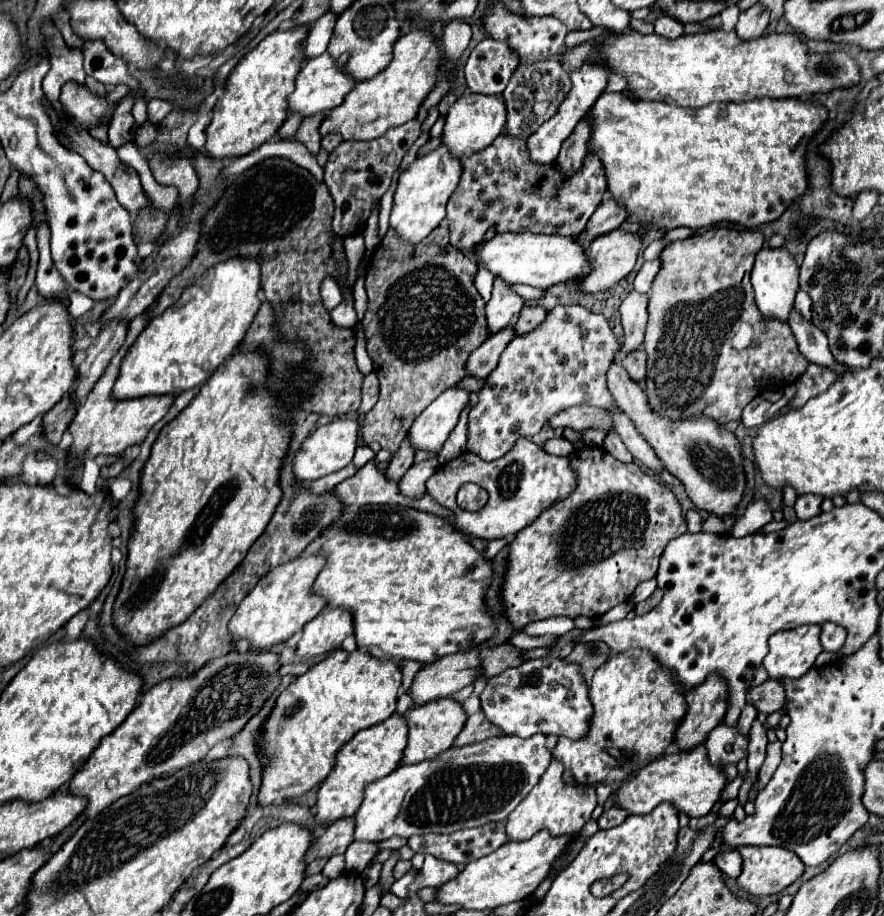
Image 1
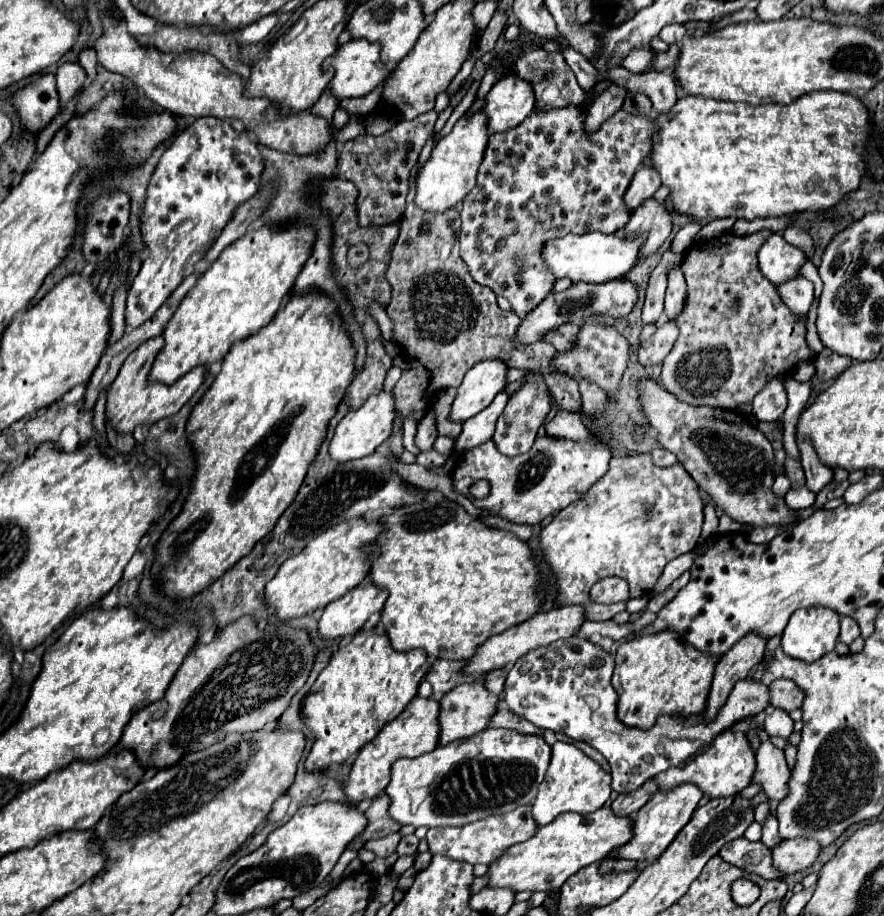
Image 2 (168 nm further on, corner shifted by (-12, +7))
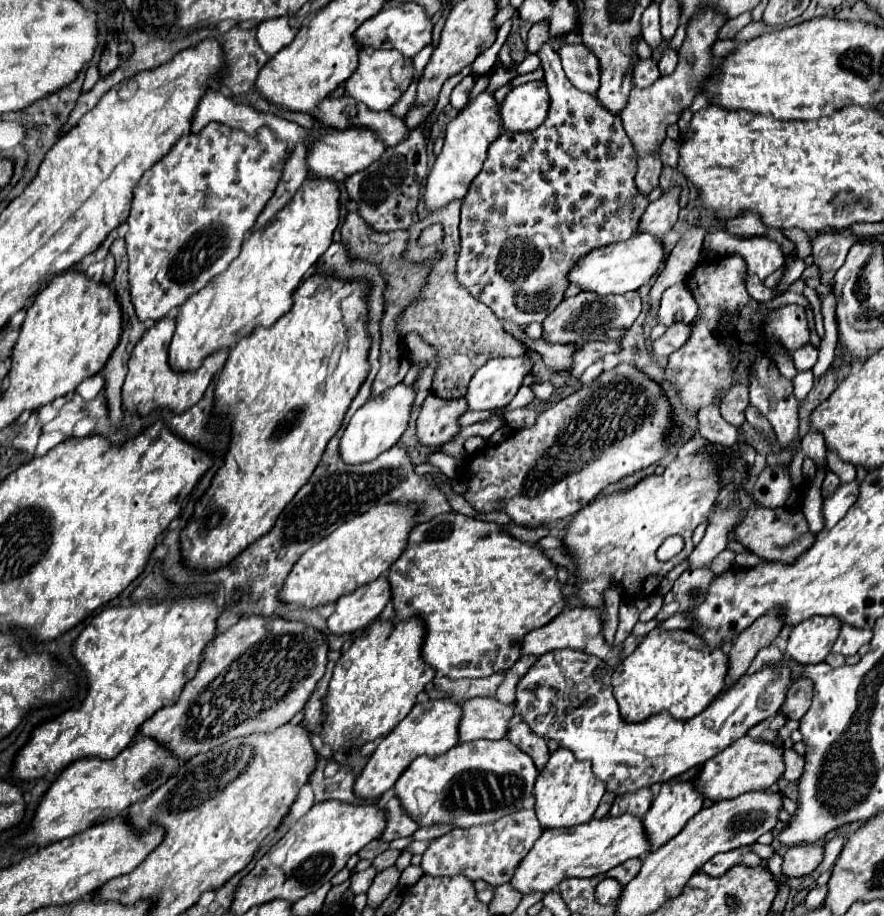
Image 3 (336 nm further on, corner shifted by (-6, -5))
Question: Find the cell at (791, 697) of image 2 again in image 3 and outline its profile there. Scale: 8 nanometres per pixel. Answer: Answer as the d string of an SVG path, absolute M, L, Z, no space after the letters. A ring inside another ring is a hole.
M799 676L799 680L795 680L787 690L787 698L785 704L781 706L781 714L785 714L791 720L801 720L807 708L811 706L811 696L813 696L811 680L807 680L807 676Z

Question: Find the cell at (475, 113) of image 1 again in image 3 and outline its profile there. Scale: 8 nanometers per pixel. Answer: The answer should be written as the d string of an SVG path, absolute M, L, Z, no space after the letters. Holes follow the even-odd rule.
M543 80L513 88L501 104L503 128L509 132L527 132L543 124L549 110L549 92Z

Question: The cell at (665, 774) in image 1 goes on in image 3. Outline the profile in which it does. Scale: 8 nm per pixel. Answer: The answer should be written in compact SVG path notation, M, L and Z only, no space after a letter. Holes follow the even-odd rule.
M743 736L703 764L703 770L699 772L695 786L705 798L727 800L727 798L737 798L739 794L745 792L767 790L783 778L783 772L785 772L783 746L775 746L775 742L753 740L749 736Z

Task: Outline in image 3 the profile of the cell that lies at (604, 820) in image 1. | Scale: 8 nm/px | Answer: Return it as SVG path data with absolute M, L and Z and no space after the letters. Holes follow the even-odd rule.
M639 788L639 792L629 792L627 796L617 796L611 806L611 816L633 814L643 818L651 806L653 794L649 788Z

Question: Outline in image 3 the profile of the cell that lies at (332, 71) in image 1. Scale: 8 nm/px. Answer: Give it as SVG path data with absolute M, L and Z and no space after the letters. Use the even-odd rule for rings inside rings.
M361 50L359 52L359 68L345 82L345 90L355 100L365 102L371 110L389 110L401 94L413 82L413 60L407 60L401 52L395 50L375 50L371 56Z

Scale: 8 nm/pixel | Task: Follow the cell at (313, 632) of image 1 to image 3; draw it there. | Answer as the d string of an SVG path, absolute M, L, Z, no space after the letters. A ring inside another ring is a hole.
M379 576L377 580L337 600L337 608L327 620L329 630L341 636L367 628L373 620L379 618L389 600L391 600L391 584L385 576Z

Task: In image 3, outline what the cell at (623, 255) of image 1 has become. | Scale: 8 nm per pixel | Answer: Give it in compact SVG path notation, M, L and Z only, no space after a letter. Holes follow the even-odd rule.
M671 184L655 202L649 202L649 206L639 222L639 232L649 232L657 238L663 238L677 222L679 194L681 194L681 186Z

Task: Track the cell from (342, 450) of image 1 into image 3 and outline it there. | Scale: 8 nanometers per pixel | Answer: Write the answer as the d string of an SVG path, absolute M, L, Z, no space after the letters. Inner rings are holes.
M397 384L391 390L385 390L379 396L371 396L351 418L349 426L345 428L345 434L341 438L341 456L347 464L361 464L361 462L369 462L375 460L381 452L389 450L393 444L397 444L397 440L401 438L401 434L407 430L409 418L411 418L411 410L413 410L413 402L415 402L415 394L417 388L415 384Z

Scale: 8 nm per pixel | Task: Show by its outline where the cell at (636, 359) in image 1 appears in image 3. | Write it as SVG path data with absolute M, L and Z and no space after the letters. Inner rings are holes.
M677 322L677 324L671 324L667 328L667 332L655 340L653 344L653 354L657 360L665 360L671 352L679 350L691 336L691 324L687 322Z

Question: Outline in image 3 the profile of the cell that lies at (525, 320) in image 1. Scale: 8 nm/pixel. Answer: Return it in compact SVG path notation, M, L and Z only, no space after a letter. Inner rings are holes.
M603 338L603 340L595 340L595 342L583 342L579 346L579 352L575 354L575 366L571 370L569 376L577 378L585 372L587 366L591 366L595 360L601 360L605 354L617 354L621 350L621 344L617 340L609 340L609 338Z

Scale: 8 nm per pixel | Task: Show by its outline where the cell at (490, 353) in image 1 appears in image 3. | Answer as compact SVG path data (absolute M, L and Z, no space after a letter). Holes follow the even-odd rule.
M581 292L573 298L565 298L543 322L543 338L553 344L575 344L597 340L609 328L623 328L627 330L639 316L643 304L639 292L627 292L617 296L595 296L595 292Z

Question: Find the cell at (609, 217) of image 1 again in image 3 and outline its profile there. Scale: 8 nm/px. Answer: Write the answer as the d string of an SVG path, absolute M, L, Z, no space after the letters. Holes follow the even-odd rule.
M699 12L701 16L693 16L687 22L687 36L683 46L679 48L679 62L673 74L657 78L649 88L633 88L629 94L629 102L625 110L621 112L621 120L625 126L625 132L637 152L637 174L635 184L641 194L649 194L659 184L661 174L661 160L659 160L659 146L667 138L667 126L677 124L683 110L687 110L695 96L703 92L703 80L711 76L715 70L711 48L717 42L717 32L727 22L727 16L723 12Z

